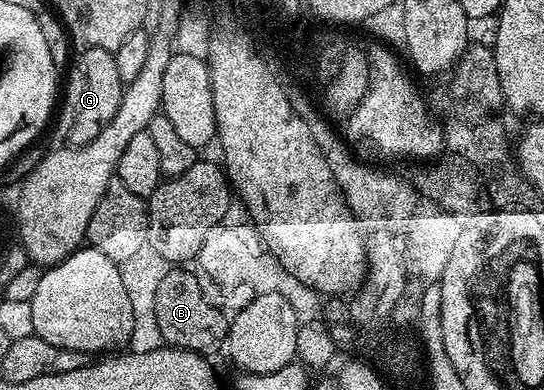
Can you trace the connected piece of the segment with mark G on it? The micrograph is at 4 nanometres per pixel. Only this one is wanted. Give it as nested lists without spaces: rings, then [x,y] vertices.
[[[91,47],[81,48],[81,53],[71,58],[70,68],[67,70],[68,82],[62,85],[62,100],[58,105],[58,116],[56,121],[56,133],[61,137],[63,144],[68,147],[85,145],[90,143],[114,119],[114,114],[118,112],[118,103],[122,103],[122,95],[126,84],[125,78],[118,75],[118,66],[114,64],[114,52],[111,49],[93,49]]]

